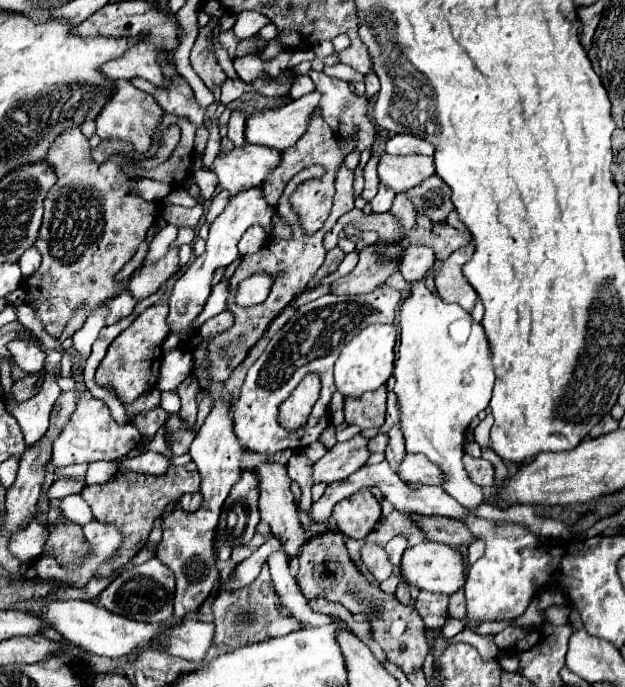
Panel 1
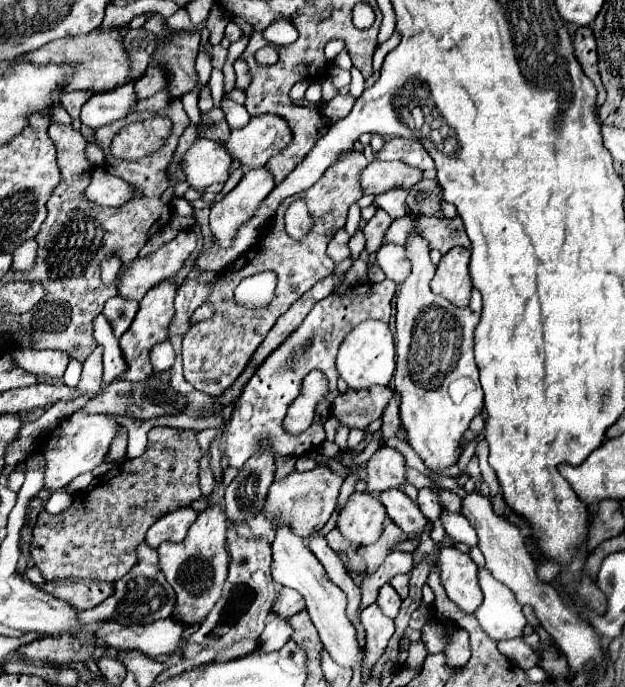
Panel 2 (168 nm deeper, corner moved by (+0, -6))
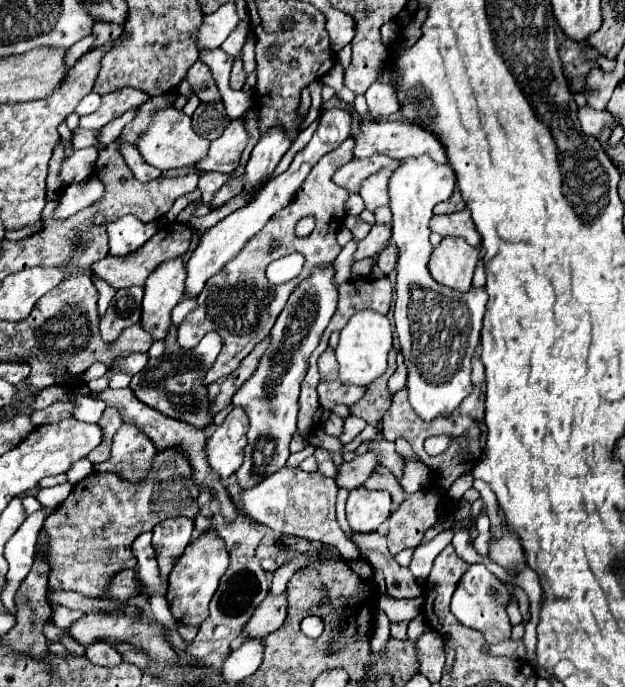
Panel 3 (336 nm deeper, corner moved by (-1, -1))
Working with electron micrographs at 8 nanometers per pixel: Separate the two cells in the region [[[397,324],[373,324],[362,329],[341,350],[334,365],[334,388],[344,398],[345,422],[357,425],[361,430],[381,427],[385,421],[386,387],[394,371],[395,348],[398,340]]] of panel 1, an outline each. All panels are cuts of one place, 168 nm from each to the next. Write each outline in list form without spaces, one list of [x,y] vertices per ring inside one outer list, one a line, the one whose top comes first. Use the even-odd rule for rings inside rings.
[[[373,324],[362,329],[344,346],[337,361],[335,361],[334,388],[344,398],[355,399],[385,385],[394,371],[397,336],[397,324]]]
[[[381,385],[372,392],[366,392],[364,396],[344,399],[345,422],[357,425],[361,430],[381,427],[386,416],[387,392],[386,385]]]

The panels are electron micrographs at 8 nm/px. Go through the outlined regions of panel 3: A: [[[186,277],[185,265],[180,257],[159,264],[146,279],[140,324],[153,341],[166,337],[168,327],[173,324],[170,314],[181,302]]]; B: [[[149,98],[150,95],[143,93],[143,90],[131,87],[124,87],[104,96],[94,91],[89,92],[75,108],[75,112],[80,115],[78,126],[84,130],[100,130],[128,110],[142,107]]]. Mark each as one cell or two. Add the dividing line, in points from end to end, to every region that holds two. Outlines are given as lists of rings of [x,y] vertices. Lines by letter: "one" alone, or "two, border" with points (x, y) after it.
A: one
B: two, border (102, 96), (101, 103), (94, 111), (80, 117)

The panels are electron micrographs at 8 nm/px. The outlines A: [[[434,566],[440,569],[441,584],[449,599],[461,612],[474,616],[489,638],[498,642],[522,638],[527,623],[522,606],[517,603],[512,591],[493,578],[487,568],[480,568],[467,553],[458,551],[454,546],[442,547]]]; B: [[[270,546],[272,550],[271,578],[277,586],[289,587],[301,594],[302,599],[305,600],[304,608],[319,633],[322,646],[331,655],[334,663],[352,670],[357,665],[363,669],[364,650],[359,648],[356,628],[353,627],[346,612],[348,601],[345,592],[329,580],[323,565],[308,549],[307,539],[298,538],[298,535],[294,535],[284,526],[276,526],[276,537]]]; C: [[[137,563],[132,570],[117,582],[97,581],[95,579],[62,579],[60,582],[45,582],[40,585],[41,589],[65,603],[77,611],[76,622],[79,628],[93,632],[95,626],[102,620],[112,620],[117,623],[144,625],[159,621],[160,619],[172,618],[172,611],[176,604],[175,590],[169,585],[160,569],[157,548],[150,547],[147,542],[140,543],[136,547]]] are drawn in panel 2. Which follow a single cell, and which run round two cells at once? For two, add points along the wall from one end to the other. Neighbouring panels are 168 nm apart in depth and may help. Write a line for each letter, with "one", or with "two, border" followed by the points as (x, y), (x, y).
A: two, border (480, 568), (477, 577), (483, 600), (474, 611), (474, 615)
B: one
C: two, border (114, 583), (112, 593), (102, 602), (96, 606), (77, 611)

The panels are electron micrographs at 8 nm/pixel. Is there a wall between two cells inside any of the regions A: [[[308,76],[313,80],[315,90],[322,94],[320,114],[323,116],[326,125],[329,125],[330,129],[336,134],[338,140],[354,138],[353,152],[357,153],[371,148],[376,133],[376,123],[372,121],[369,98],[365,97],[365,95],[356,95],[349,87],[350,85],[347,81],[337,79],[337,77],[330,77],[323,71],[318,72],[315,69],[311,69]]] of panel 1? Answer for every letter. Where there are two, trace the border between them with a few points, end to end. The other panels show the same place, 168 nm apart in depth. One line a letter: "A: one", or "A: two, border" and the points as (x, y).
A: one

